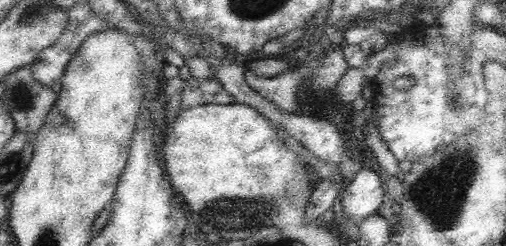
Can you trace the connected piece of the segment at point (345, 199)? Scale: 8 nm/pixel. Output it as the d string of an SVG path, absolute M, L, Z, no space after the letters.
M361 167L346 190L342 192L341 204L344 215L358 223L376 214L385 194L378 173Z

